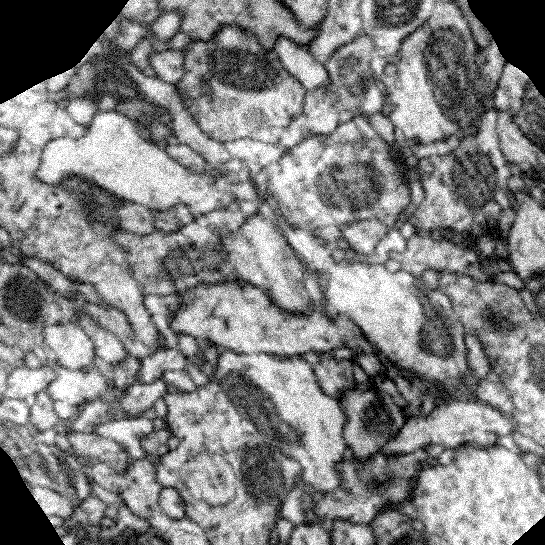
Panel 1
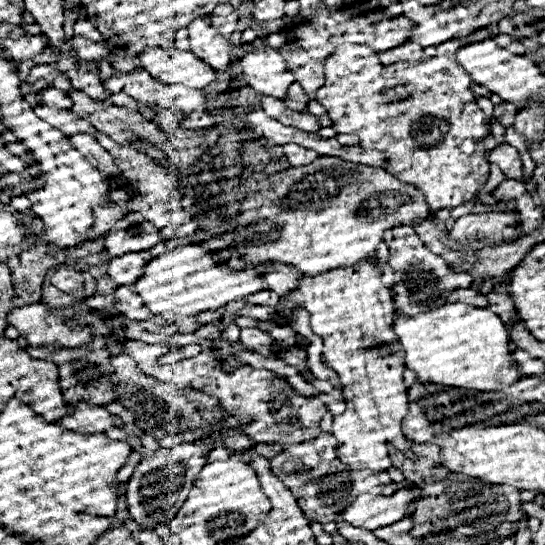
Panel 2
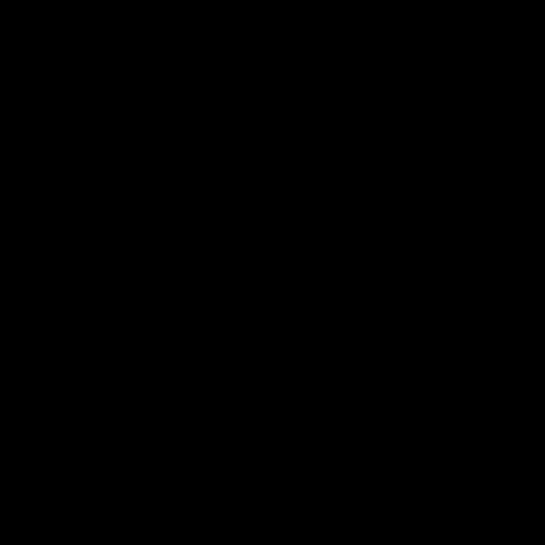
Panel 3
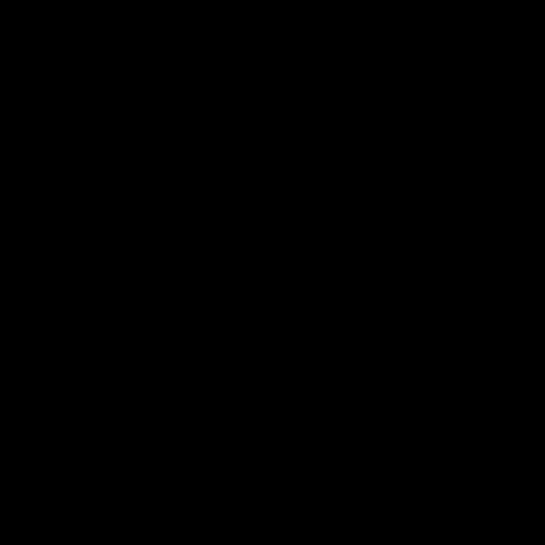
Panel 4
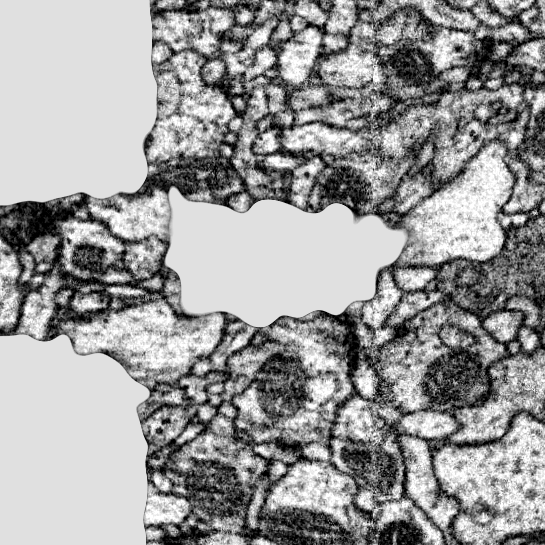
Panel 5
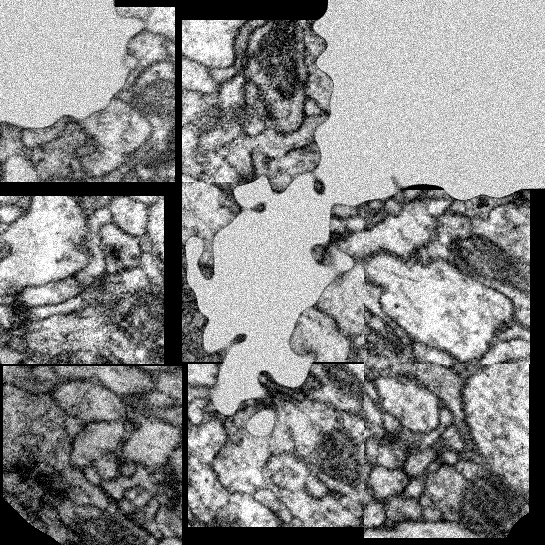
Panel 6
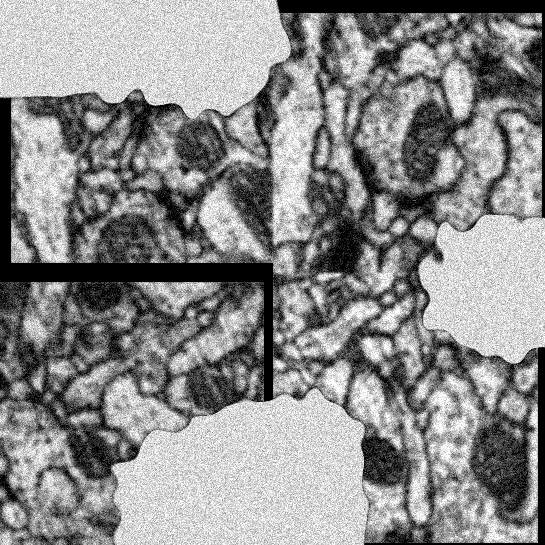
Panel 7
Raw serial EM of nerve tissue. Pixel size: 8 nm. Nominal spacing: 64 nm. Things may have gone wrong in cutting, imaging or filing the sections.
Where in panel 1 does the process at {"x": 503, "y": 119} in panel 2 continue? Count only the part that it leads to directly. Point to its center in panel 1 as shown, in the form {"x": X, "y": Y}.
{"x": 308, "y": 540}

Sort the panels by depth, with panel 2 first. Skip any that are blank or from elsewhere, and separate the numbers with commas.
2, 6, 5, 1, 7

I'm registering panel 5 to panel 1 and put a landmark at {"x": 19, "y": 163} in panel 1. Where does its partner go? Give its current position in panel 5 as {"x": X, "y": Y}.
{"x": 516, "y": 147}

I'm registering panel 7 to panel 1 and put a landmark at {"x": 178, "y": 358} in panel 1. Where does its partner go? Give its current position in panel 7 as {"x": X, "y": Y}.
{"x": 415, "y": 302}

